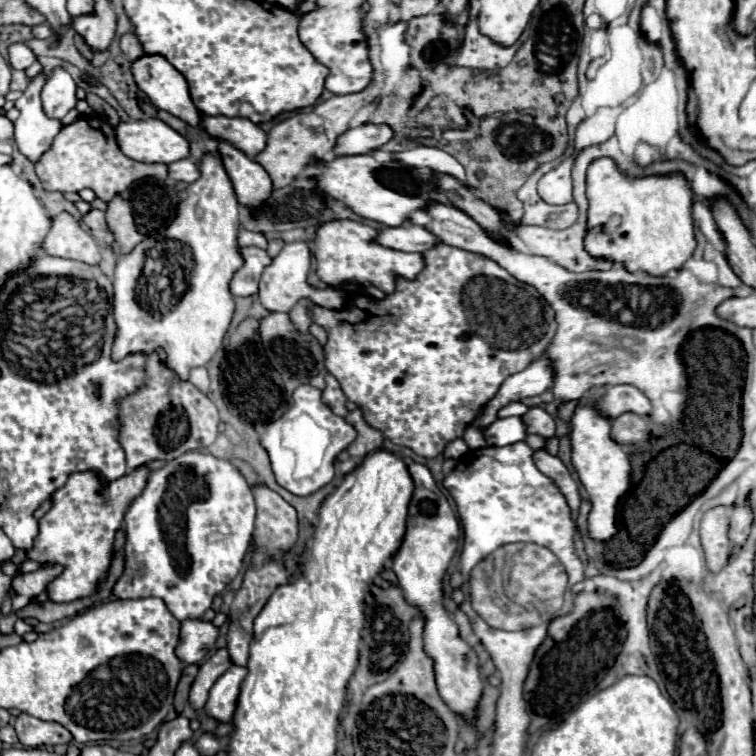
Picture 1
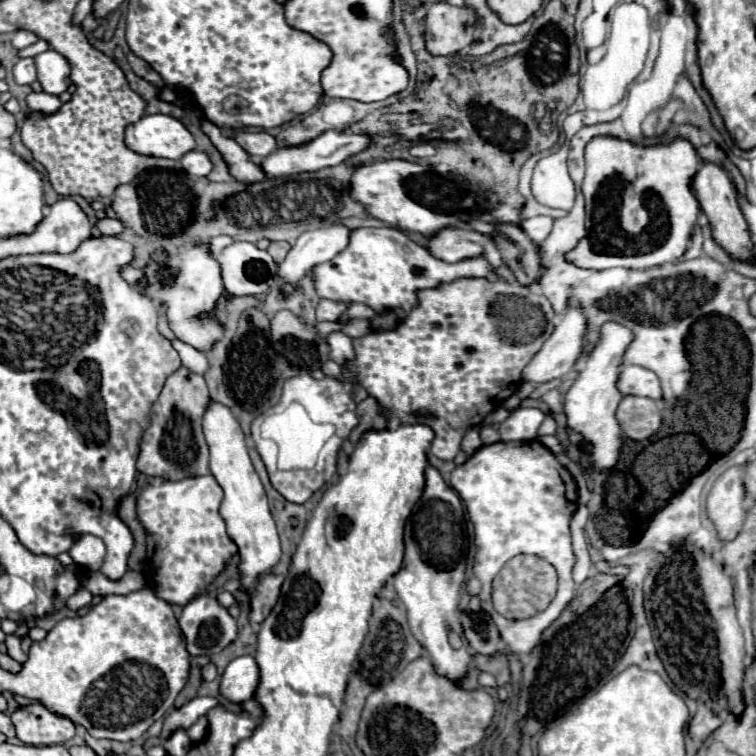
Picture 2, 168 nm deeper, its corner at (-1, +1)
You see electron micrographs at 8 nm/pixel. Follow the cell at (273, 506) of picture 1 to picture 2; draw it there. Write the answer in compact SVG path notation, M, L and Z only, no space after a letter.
M265 575L259 581L257 593L251 599L251 615L249 615L251 623L263 623L267 619L267 615L271 613L271 609L279 599L283 581L285 581L283 575Z

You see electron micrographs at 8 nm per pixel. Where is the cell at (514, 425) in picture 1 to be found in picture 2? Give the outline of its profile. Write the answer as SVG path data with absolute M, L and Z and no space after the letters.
M519 407L499 425L499 435L503 441L531 441L537 439L537 429L541 427L545 413L541 409Z

